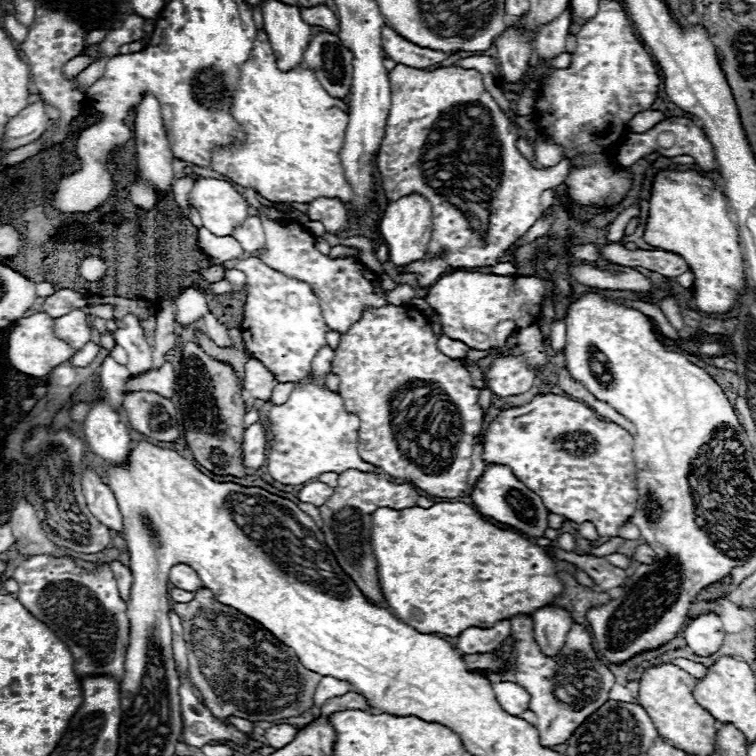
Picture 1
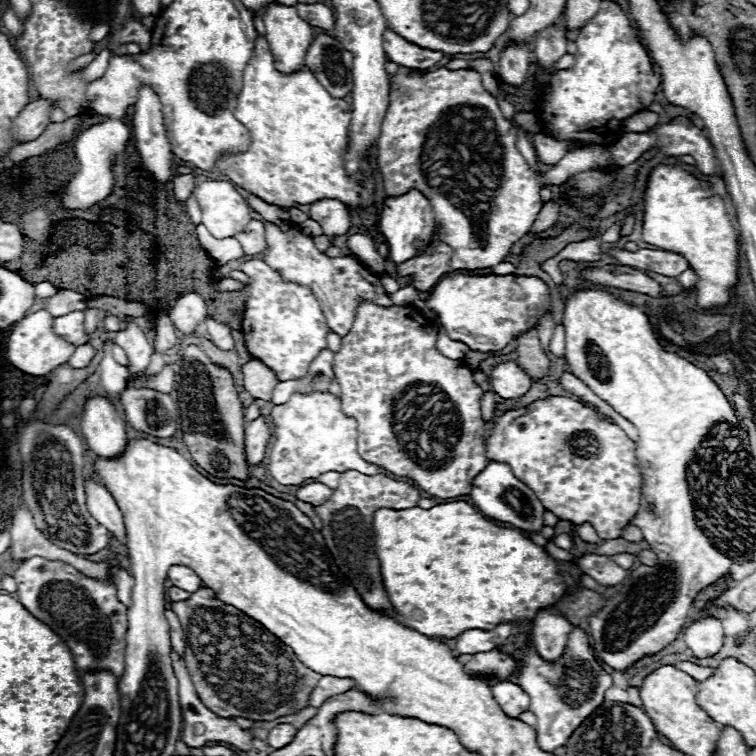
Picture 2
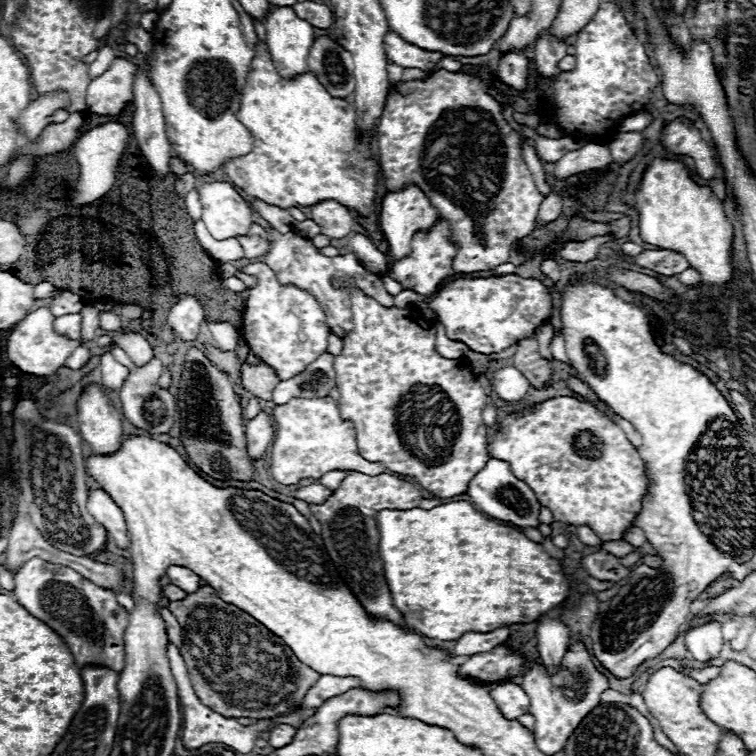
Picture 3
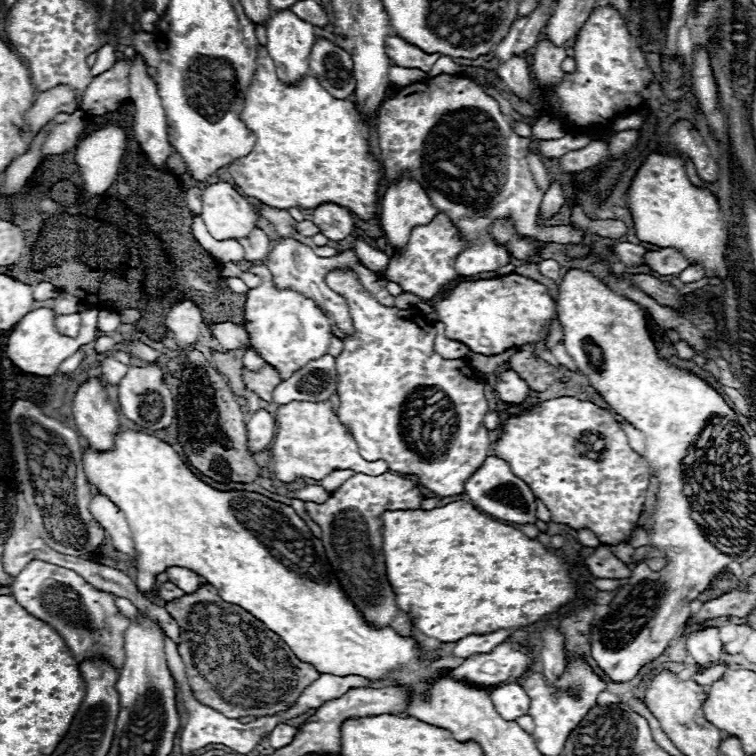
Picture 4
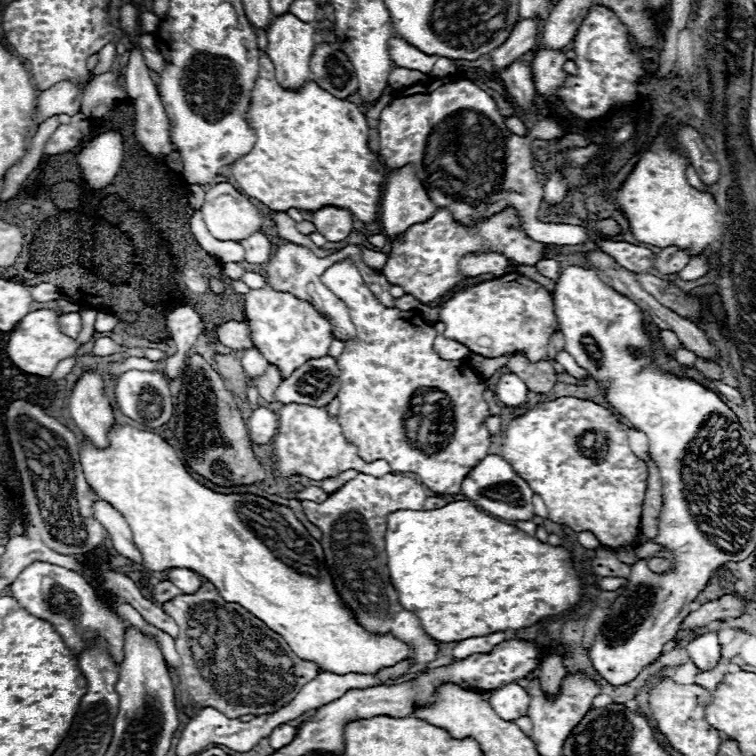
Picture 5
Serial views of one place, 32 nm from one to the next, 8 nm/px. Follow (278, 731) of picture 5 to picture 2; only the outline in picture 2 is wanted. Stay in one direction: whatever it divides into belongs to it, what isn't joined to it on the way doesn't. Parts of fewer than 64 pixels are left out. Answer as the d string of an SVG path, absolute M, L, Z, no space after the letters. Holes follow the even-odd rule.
M278 724L268 730L266 742L272 748L284 748L286 744L290 744L294 740L294 736L296 736L296 728L292 724Z

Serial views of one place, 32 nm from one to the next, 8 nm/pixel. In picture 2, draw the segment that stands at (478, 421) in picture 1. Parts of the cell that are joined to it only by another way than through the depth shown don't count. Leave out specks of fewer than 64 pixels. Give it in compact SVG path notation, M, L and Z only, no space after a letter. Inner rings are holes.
M362 302L354 320L354 326L346 336L342 336L340 350L334 354L334 376L340 384L340 400L342 400L342 410L346 416L354 416L358 420L358 452L364 460L370 464L376 464L384 468L386 472L398 476L398 478L410 478L414 480L422 490L426 490L430 496L438 498L456 498L456 496L466 496L470 494L472 480L486 468L488 460L484 458L484 436L486 436L486 426L482 420L480 412L480 398L482 398L482 388L474 384L472 372L468 370L464 360L448 360L436 350L436 330L432 324L416 310L414 306L376 306L370 302Z

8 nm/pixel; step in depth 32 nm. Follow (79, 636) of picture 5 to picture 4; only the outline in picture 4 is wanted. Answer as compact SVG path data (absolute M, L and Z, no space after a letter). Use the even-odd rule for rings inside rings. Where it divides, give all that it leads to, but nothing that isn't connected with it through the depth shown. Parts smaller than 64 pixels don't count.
M44 560L28 562L12 582L12 596L32 616L50 624L70 648L74 660L80 664L86 658L102 656L116 670L124 664L124 630L130 620L118 610L116 596L102 592L86 582L70 568L48 564Z

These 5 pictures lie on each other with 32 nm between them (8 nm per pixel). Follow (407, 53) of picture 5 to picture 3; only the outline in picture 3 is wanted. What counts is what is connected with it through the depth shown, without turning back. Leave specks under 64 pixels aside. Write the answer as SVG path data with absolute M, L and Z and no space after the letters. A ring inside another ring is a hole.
M386 32L386 36L384 36L384 52L386 52L390 62L394 62L394 64L398 64L402 68L420 68L424 72L432 70L436 66L436 62L444 56L440 52L422 50L422 48L406 42L404 38L400 38L394 32Z

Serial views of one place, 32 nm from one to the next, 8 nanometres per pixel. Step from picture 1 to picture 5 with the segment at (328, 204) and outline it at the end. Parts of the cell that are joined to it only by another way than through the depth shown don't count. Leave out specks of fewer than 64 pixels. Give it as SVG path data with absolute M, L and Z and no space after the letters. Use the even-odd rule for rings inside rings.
M324 206L324 208L316 210L312 222L318 228L318 232L330 242L344 240L354 228L352 214L344 208L336 208L336 206Z

